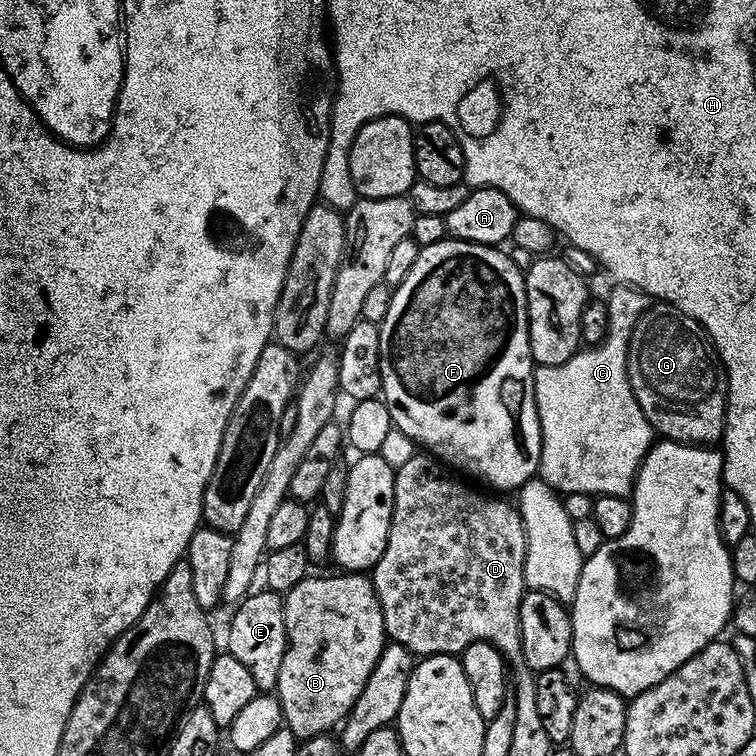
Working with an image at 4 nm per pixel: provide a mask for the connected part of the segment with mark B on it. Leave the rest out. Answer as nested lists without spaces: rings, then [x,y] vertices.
[[[358,572],[336,575],[340,576],[309,575],[284,596],[288,648],[274,692],[284,711],[284,724],[301,741],[331,733],[331,728],[343,721],[358,694],[362,694],[362,686],[366,686],[366,678],[370,678],[370,670],[374,670],[386,643],[382,606],[371,579]]]

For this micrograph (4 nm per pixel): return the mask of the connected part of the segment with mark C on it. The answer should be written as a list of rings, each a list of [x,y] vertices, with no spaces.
[[[617,283],[615,287],[606,296],[610,326],[604,341],[576,351],[559,366],[537,367],[534,372],[536,409],[540,415],[542,430],[538,476],[560,494],[587,492],[593,497],[627,497],[632,491],[632,485],[636,483],[636,471],[654,443],[652,424],[642,414],[628,381],[630,334],[634,334],[638,318],[642,318],[642,314],[650,307],[650,298],[641,288],[634,288],[631,284]]]

